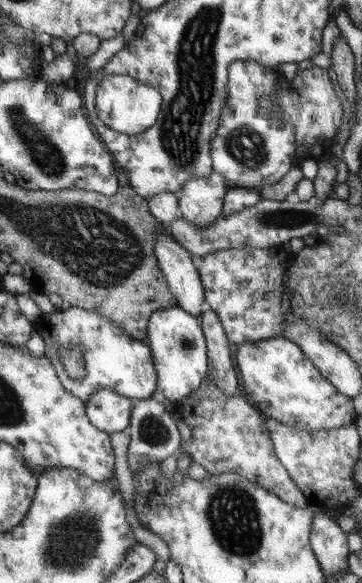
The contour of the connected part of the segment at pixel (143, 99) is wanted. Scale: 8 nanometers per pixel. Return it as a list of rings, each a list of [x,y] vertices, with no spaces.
[[[105,75],[96,92],[96,109],[103,124],[117,133],[135,136],[146,132],[158,119],[162,109],[160,92],[148,84],[127,75]]]

